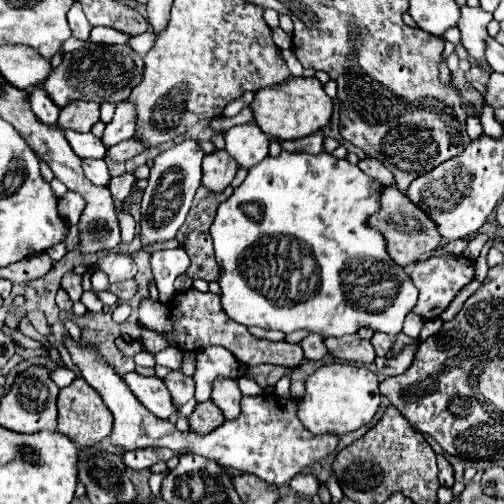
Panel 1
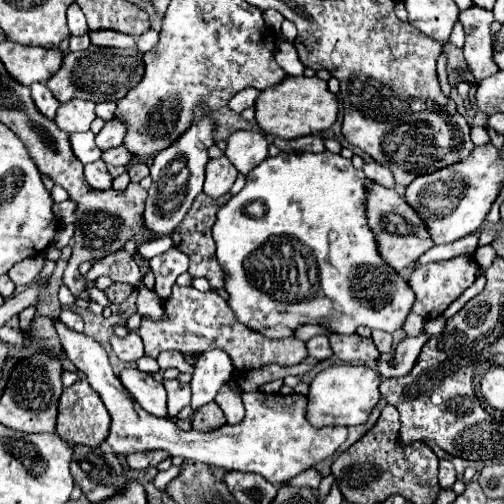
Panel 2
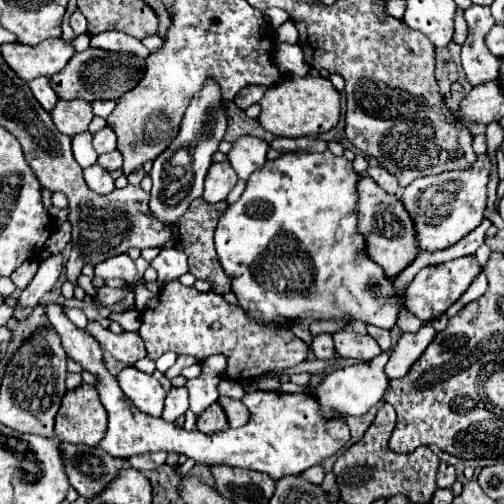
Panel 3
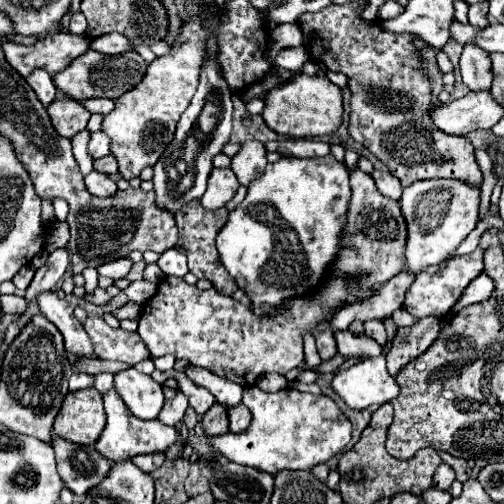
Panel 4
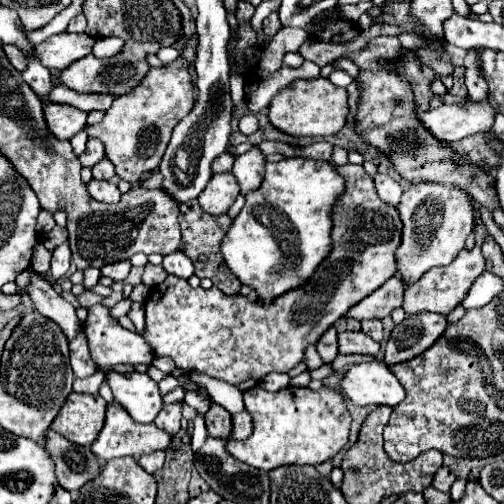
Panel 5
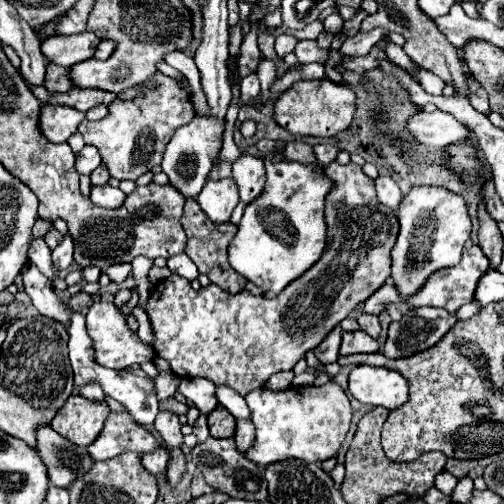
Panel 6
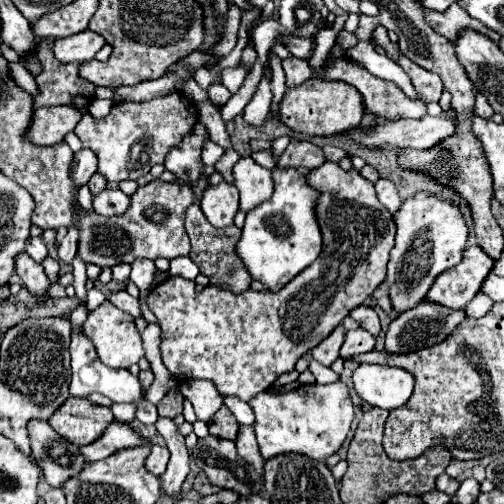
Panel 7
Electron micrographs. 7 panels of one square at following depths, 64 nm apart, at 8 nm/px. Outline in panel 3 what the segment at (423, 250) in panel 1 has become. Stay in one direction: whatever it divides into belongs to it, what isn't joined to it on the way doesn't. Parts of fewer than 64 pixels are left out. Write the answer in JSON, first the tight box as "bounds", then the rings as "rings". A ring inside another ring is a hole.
{"bounds":[356,176,416,278],"rings":[[[360,176],[356,186],[358,202],[356,202],[356,216],[358,216],[358,232],[364,236],[366,254],[372,262],[376,262],[388,278],[398,276],[416,256],[414,246],[414,224],[408,216],[404,204],[396,198],[380,190],[370,176]]]}

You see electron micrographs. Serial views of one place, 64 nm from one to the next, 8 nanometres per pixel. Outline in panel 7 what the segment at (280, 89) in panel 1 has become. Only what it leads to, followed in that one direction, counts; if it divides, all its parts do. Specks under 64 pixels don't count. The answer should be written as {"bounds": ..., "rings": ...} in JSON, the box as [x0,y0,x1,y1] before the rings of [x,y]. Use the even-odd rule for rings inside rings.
{"bounds":[280,76,364,136],"rings":[[[312,76],[304,84],[286,90],[284,100],[280,102],[280,120],[294,132],[308,136],[334,136],[356,128],[364,110],[364,96],[354,86],[340,80],[322,80]]]}

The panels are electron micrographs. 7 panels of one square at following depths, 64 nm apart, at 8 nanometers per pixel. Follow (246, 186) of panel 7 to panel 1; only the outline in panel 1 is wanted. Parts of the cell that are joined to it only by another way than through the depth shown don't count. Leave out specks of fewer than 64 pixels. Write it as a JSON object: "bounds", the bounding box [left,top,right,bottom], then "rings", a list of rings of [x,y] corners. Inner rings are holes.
{"bounds":[226,124,268,170],"rings":[[[256,124],[232,126],[226,132],[226,152],[240,168],[250,170],[268,156],[268,136]]]}

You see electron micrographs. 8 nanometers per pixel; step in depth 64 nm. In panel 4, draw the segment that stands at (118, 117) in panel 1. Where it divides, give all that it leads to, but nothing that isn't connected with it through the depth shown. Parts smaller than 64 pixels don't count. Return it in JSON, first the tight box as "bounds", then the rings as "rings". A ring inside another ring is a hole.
{"bounds":[88,132,110,160],"rings":[[[94,132],[94,134],[90,136],[88,154],[90,154],[94,160],[110,154],[110,144],[108,144],[108,138],[104,136],[104,132]]]}

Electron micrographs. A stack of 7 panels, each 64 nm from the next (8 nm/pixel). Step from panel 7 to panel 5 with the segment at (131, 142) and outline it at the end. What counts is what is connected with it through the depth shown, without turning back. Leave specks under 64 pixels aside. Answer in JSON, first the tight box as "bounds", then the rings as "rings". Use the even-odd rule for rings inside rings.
{"bounds":[84,40,198,182],"rings":[[[190,40],[180,60],[164,64],[162,68],[150,68],[148,76],[124,96],[116,96],[102,122],[84,126],[88,138],[98,138],[104,144],[106,158],[114,164],[116,176],[126,182],[138,182],[144,172],[156,170],[168,146],[174,126],[190,114],[192,108],[192,84],[188,64],[194,64],[198,40]]]}

